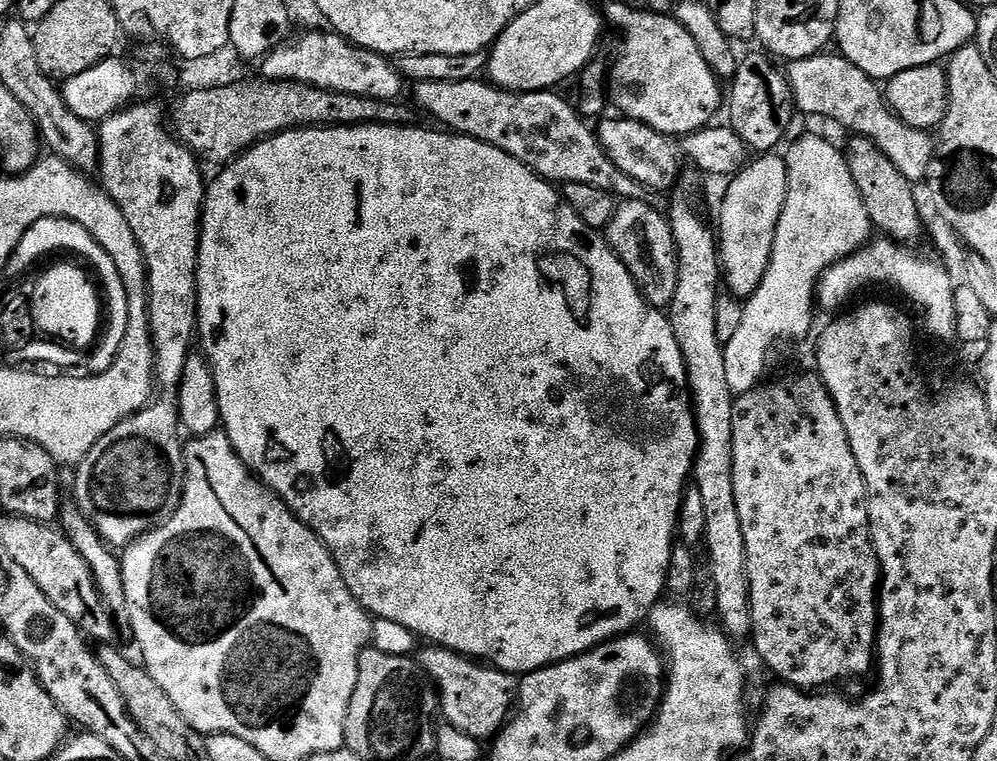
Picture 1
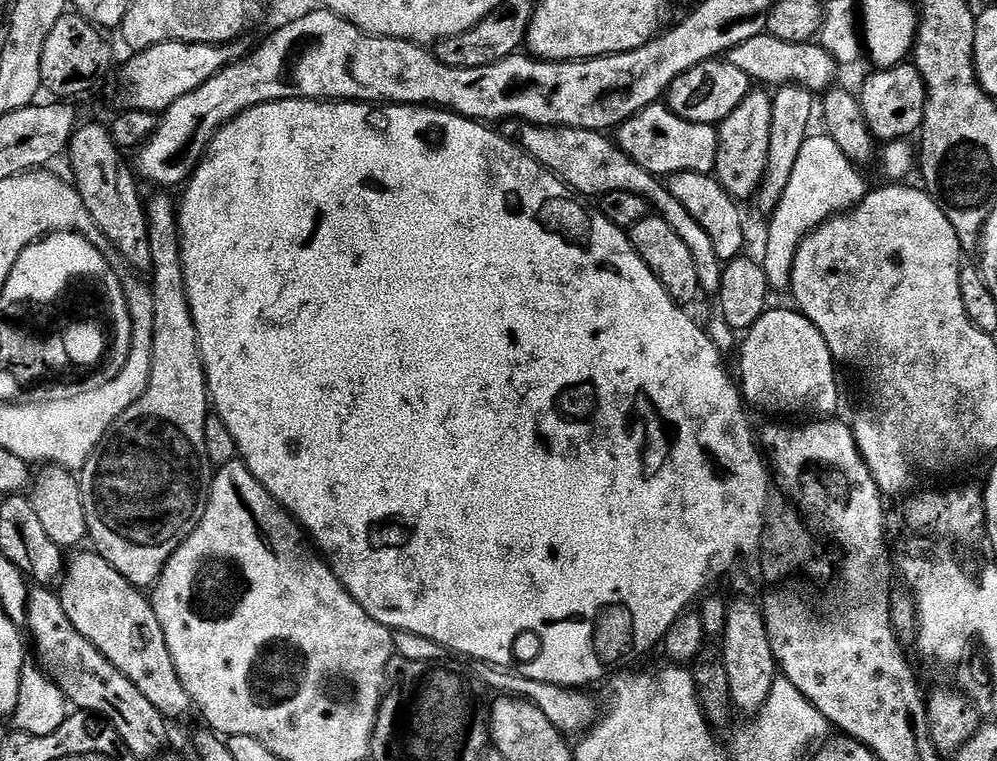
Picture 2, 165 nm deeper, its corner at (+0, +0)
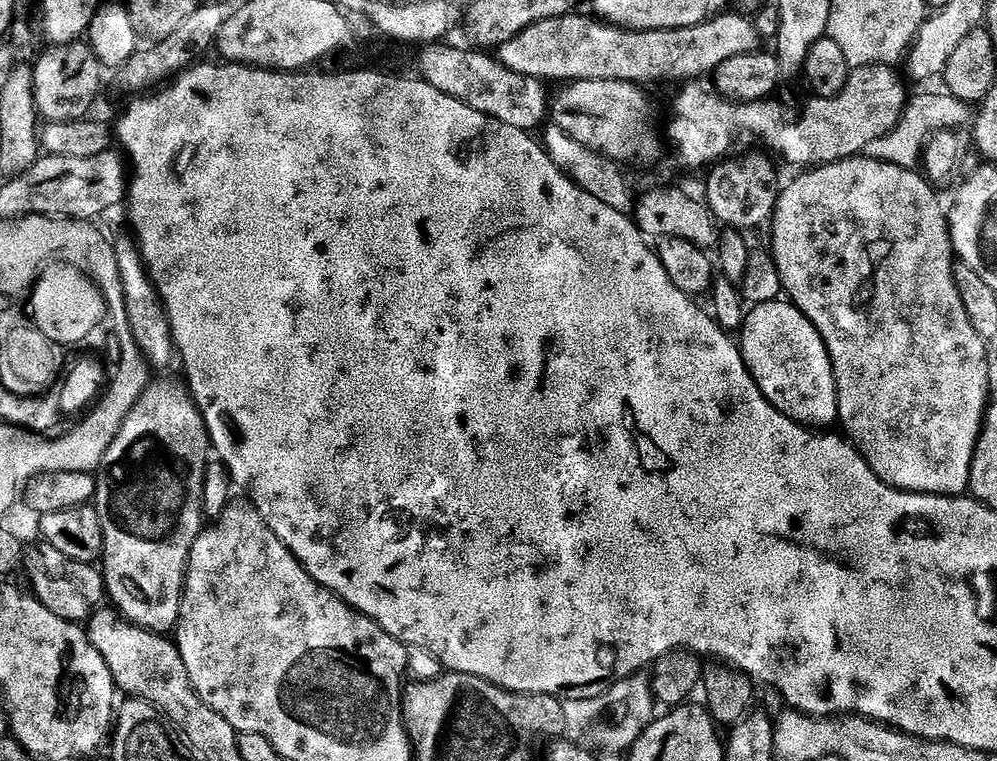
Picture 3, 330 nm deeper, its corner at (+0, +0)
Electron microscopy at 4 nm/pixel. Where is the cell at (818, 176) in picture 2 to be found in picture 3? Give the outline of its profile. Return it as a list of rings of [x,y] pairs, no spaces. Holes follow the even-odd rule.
[[[950,94],[944,96],[928,96],[925,100],[913,99],[904,109],[900,121],[882,138],[878,138],[869,146],[867,155],[874,160],[883,160],[886,164],[893,164],[899,168],[915,169],[921,163],[925,147],[936,133],[960,129],[973,123],[973,107],[954,99]]]

